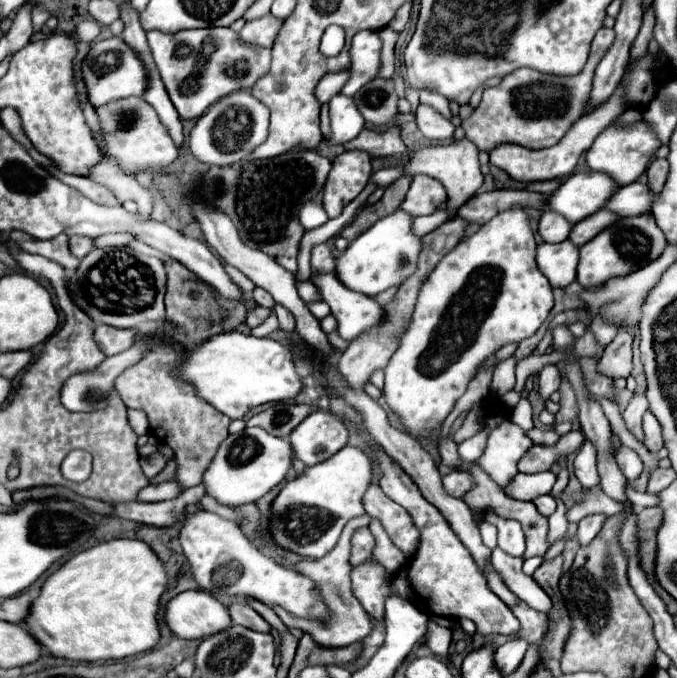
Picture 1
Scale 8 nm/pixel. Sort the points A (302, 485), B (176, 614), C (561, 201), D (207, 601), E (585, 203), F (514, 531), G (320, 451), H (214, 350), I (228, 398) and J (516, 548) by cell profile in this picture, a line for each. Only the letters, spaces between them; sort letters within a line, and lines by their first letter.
A
B D
C E
F J
G
H I

